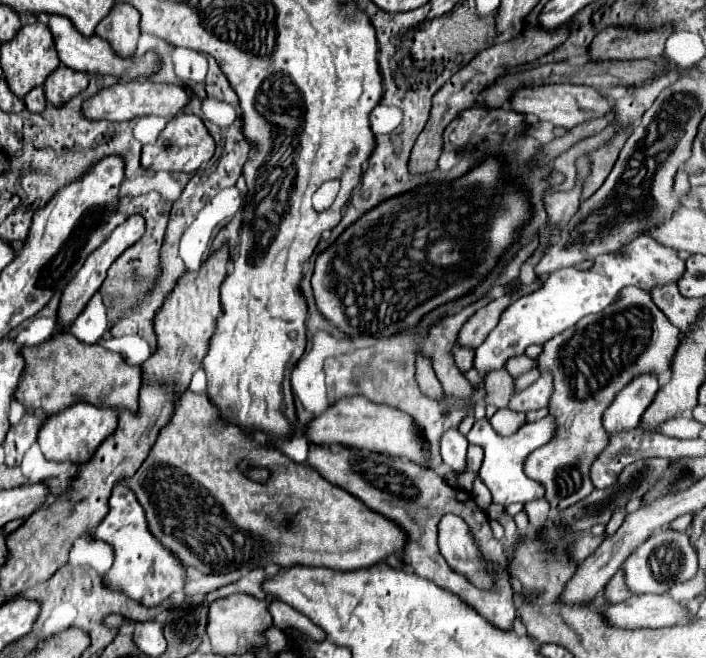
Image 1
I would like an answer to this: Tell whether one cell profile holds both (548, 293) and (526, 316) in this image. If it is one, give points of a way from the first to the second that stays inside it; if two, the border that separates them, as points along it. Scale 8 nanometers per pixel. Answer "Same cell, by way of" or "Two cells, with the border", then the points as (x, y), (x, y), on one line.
Same cell, by way of (539, 306)

